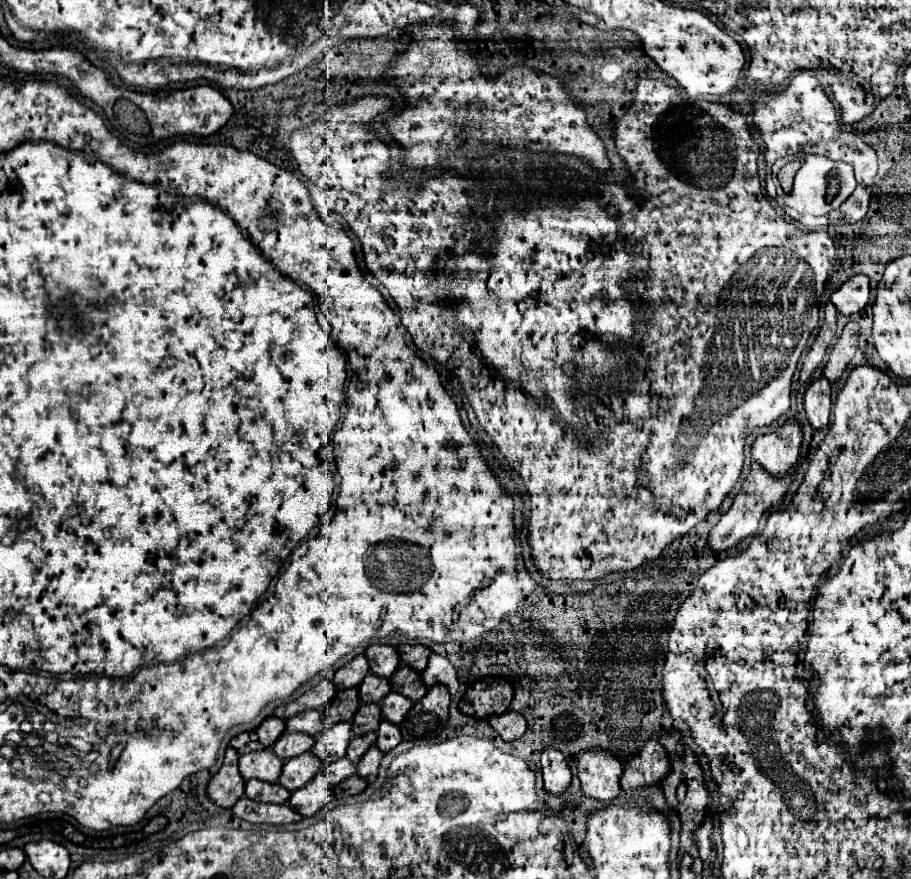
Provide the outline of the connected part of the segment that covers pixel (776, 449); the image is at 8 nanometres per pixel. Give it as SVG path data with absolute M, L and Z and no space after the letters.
M790 420L776 432L756 438L752 444L752 456L772 478L782 478L798 464L800 442L802 432L796 420Z

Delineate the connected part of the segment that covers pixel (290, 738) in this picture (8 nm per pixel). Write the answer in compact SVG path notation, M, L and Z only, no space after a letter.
M284 732L276 744L274 744L274 750L278 752L278 756L282 760L288 760L288 758L294 758L306 750L312 750L312 744L314 744L314 736L310 734L302 734L302 732Z

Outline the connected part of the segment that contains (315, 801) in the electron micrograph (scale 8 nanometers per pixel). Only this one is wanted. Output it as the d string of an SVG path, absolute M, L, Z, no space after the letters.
M318 772L306 786L298 788L292 792L288 804L302 816L312 816L314 812L318 812L324 804L328 804L332 800L332 786L328 784L326 776L322 772Z

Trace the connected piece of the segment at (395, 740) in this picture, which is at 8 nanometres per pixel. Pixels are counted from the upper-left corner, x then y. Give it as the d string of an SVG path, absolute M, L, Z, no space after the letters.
M382 720L380 728L378 728L378 740L376 740L376 746L382 750L382 752L388 752L392 750L394 746L400 744L402 740L402 734L400 734L400 728L388 720Z

